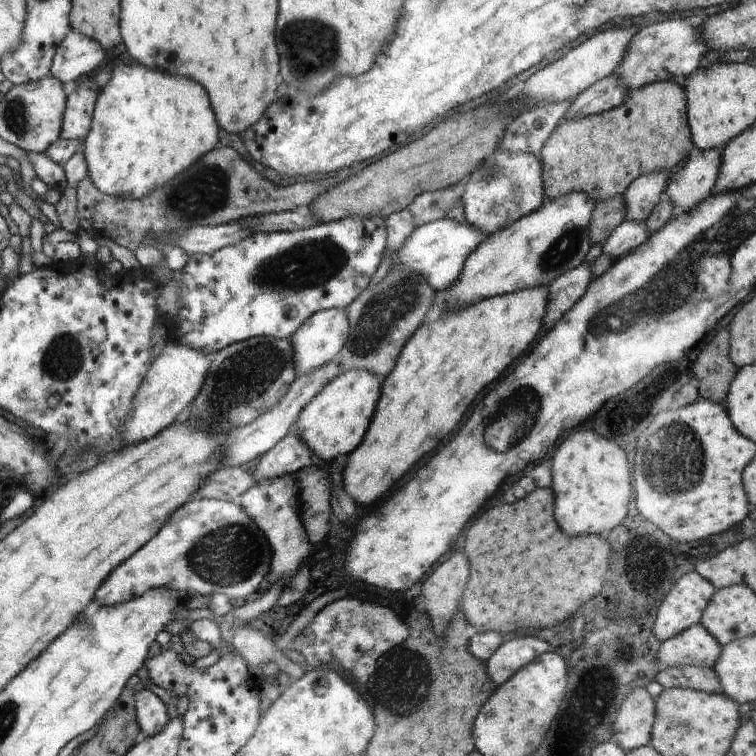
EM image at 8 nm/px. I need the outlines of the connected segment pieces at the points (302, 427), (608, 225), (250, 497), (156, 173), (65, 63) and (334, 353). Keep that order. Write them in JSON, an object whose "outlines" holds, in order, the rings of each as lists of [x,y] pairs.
{"outlines":[[[[349,370],[339,373],[302,408],[290,432],[325,463],[349,455],[364,440],[380,394],[381,384],[370,372]]],[[[623,196],[606,198],[605,201],[595,201],[591,215],[590,237],[592,244],[602,246],[612,231],[625,221],[627,206]]],[[[295,475],[278,478],[270,484],[254,485],[246,490],[236,503],[244,514],[256,524],[262,536],[266,537],[269,546],[269,582],[281,584],[283,590],[293,588],[294,576],[310,557],[310,541],[308,540],[304,526],[302,526],[301,514],[298,512],[298,490],[295,489],[297,479]]],[[[122,62],[114,68],[112,78],[110,78],[106,86],[103,86],[102,90],[99,90],[93,110],[91,127],[86,138],[84,138],[82,151],[87,162],[88,176],[100,192],[109,194],[110,196],[129,199],[144,198],[154,188],[162,188],[168,182],[172,182],[177,177],[176,174],[180,174],[182,170],[190,168],[196,160],[201,159],[200,156],[202,154],[208,154],[208,150],[215,148],[214,146],[218,142],[218,138],[222,138],[219,129],[220,127],[214,111],[212,110],[212,106],[210,106],[210,100],[208,100],[208,94],[206,94],[206,90],[202,86],[198,86],[198,82],[194,82],[190,78],[182,78],[182,76],[172,76],[172,74],[166,74],[166,72],[160,72],[160,70],[150,70],[150,68],[142,66],[142,64],[125,64]]],[[[71,30],[53,58],[51,75],[63,84],[89,77],[96,72],[104,55],[105,50],[94,38]]],[[[326,309],[315,312],[305,320],[300,328],[290,338],[294,348],[294,360],[296,360],[296,374],[310,374],[316,372],[320,366],[326,366],[328,362],[337,359],[339,352],[348,340],[350,323],[344,309]]]]}

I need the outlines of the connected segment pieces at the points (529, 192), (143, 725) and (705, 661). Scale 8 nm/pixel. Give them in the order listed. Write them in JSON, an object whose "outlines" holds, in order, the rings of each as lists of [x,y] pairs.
{"outlines":[[[[497,148],[490,156],[478,162],[475,174],[468,176],[464,183],[464,216],[468,223],[485,235],[508,228],[523,216],[528,216],[545,206],[541,161],[532,154],[508,152]]],[[[142,689],[134,694],[137,724],[142,736],[154,736],[164,730],[169,718],[162,700],[150,690]]],[[[696,624],[664,642],[661,642],[658,660],[668,667],[701,666],[713,668],[722,648],[701,625]]]]}

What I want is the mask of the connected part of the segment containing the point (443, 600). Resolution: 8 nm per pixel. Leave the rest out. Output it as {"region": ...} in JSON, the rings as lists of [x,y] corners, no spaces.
{"region":[[[456,552],[448,560],[440,562],[422,586],[424,608],[432,616],[434,628],[442,634],[458,606],[458,600],[468,582],[468,562],[466,556]]]}

